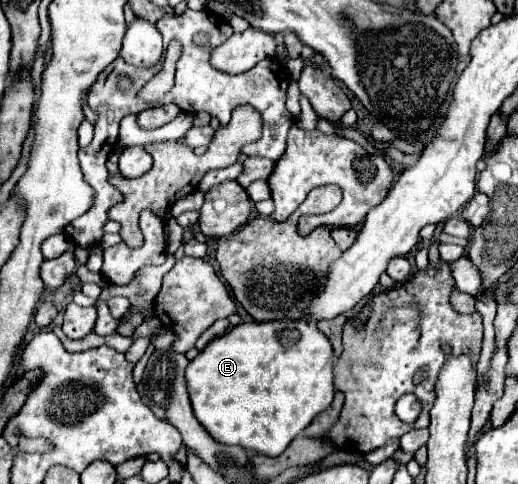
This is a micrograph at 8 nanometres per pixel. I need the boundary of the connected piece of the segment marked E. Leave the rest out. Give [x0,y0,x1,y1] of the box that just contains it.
[185,320,333,456]

